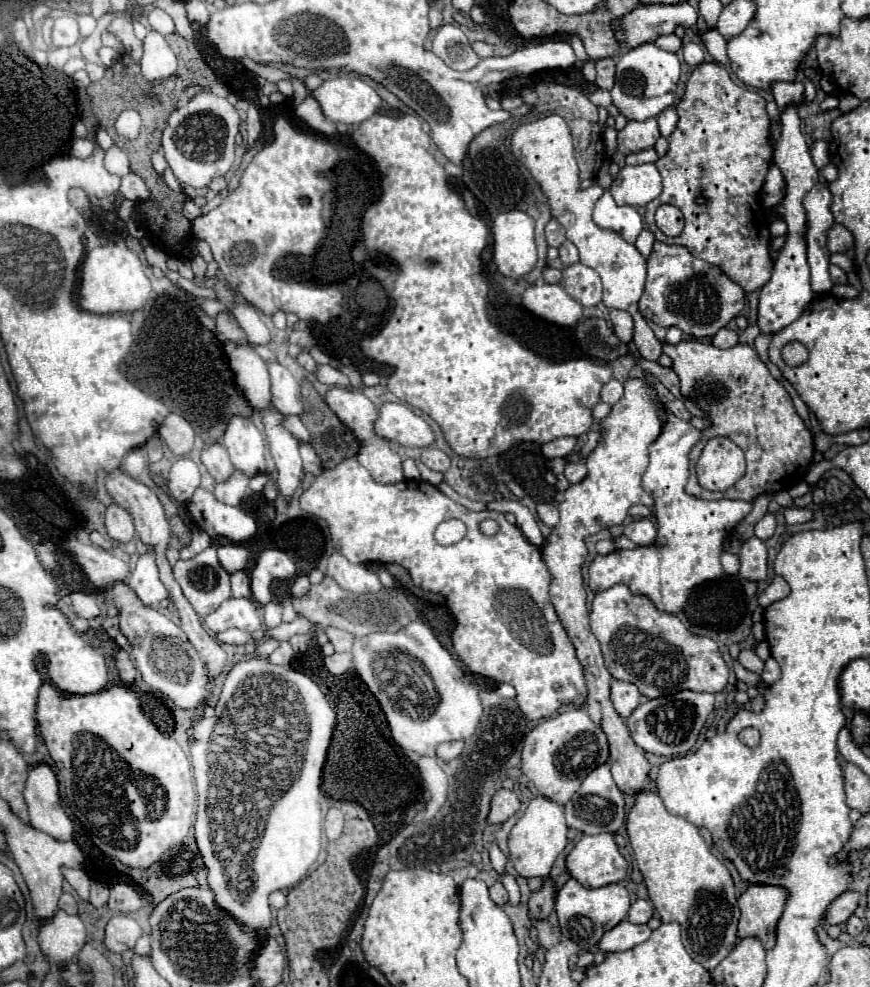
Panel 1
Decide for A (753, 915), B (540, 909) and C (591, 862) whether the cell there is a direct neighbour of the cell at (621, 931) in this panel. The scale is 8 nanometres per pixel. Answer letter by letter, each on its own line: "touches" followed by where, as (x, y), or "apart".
A: apart
B: apart
C: apart

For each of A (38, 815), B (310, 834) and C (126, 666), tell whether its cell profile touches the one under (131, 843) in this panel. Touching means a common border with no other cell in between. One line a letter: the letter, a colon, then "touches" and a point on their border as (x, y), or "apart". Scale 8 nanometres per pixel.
A: touches (69, 812)
B: touches (196, 809)
C: touches (125, 684)

